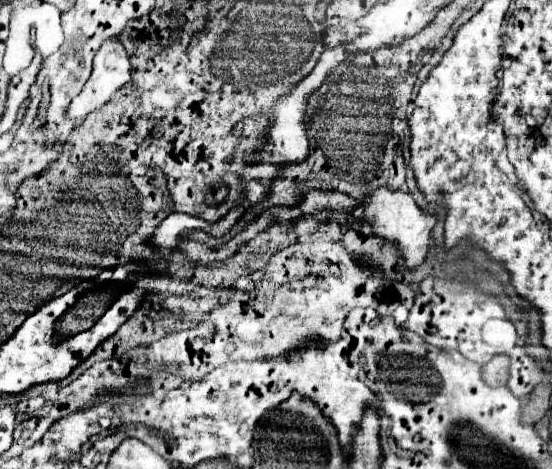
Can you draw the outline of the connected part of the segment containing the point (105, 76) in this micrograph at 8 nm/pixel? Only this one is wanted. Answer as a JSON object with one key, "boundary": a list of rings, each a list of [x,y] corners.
{"boundary":[[[112,36],[96,52],[92,76],[84,84],[82,92],[72,100],[68,116],[82,122],[92,110],[106,104],[116,90],[130,82],[130,72],[130,58],[124,46],[118,42],[118,36]]]}

